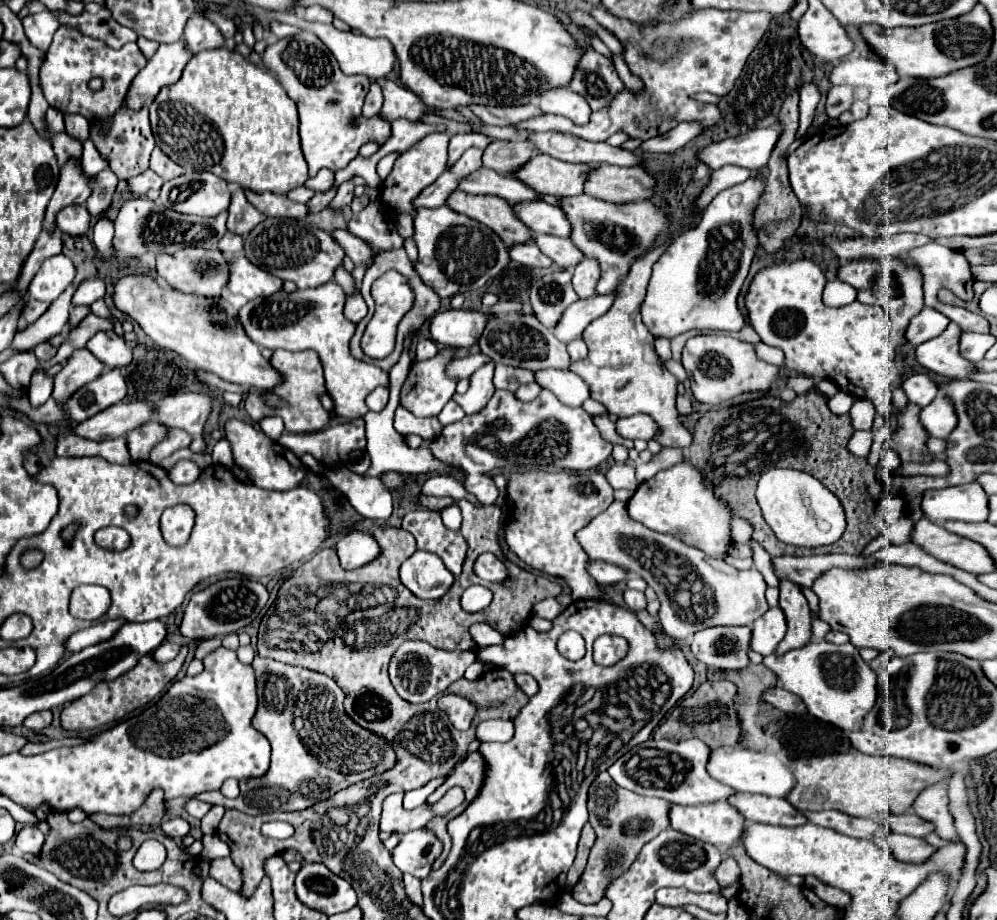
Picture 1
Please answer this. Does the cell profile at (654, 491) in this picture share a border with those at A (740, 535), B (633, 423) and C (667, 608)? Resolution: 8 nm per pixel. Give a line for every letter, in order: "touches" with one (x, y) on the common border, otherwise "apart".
A: touches (729, 529)
B: apart
C: touches (669, 533)

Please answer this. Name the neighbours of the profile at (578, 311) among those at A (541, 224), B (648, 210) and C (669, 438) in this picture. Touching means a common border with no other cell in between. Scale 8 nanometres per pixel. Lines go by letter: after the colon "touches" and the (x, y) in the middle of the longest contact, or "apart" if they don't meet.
A: apart
B: touches (606, 293)
C: touches (600, 315)

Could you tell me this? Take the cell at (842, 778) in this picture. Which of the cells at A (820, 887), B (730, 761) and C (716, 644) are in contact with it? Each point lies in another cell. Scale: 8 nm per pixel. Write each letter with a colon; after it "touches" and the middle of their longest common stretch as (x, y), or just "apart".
A: apart
B: touches (794, 783)
C: apart

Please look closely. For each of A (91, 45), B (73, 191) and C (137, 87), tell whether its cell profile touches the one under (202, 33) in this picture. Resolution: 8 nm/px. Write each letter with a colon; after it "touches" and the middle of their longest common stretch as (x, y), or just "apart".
A: apart
B: apart
C: touches (187, 45)

